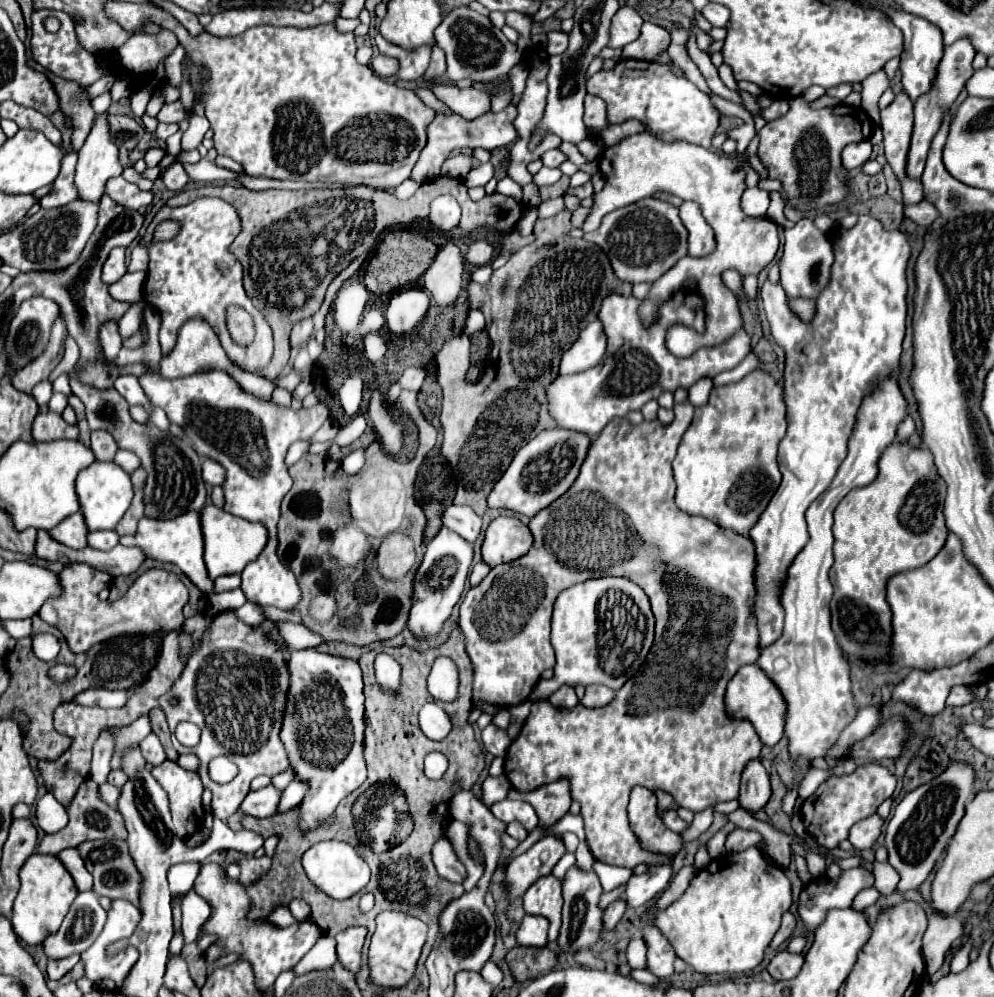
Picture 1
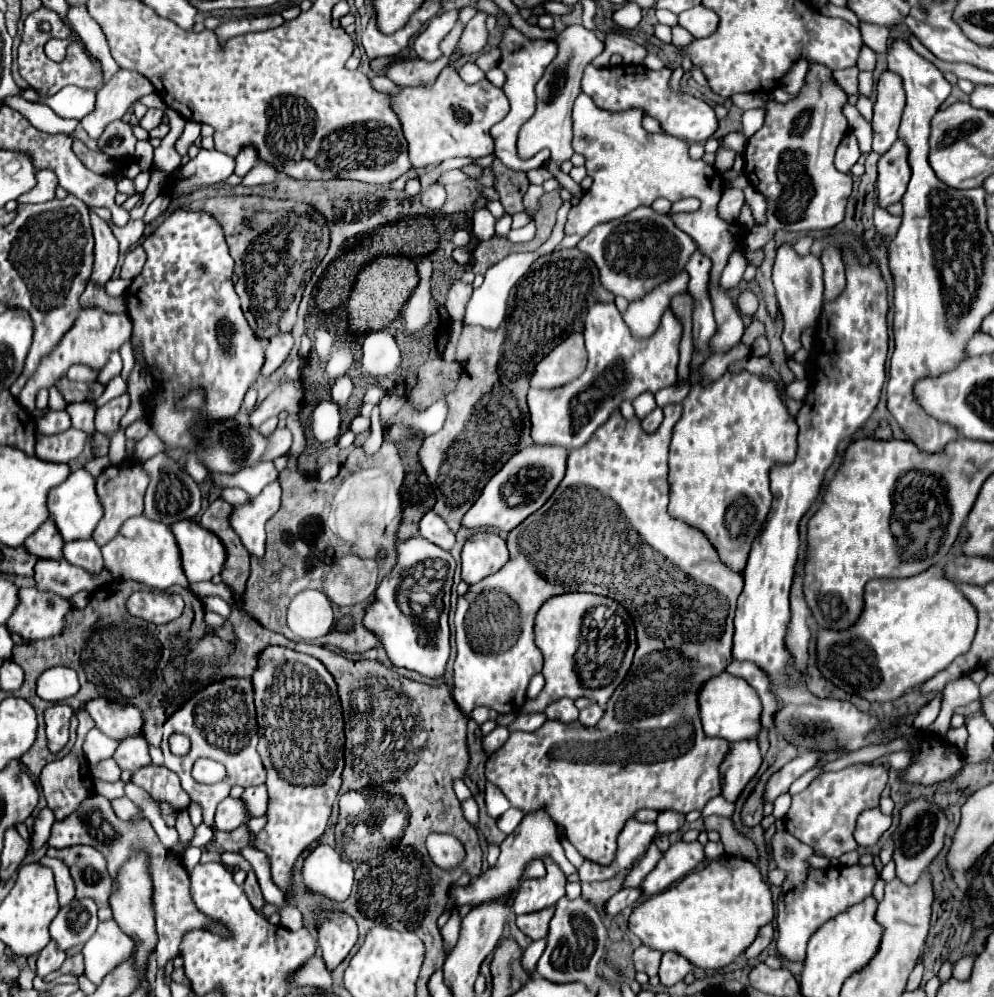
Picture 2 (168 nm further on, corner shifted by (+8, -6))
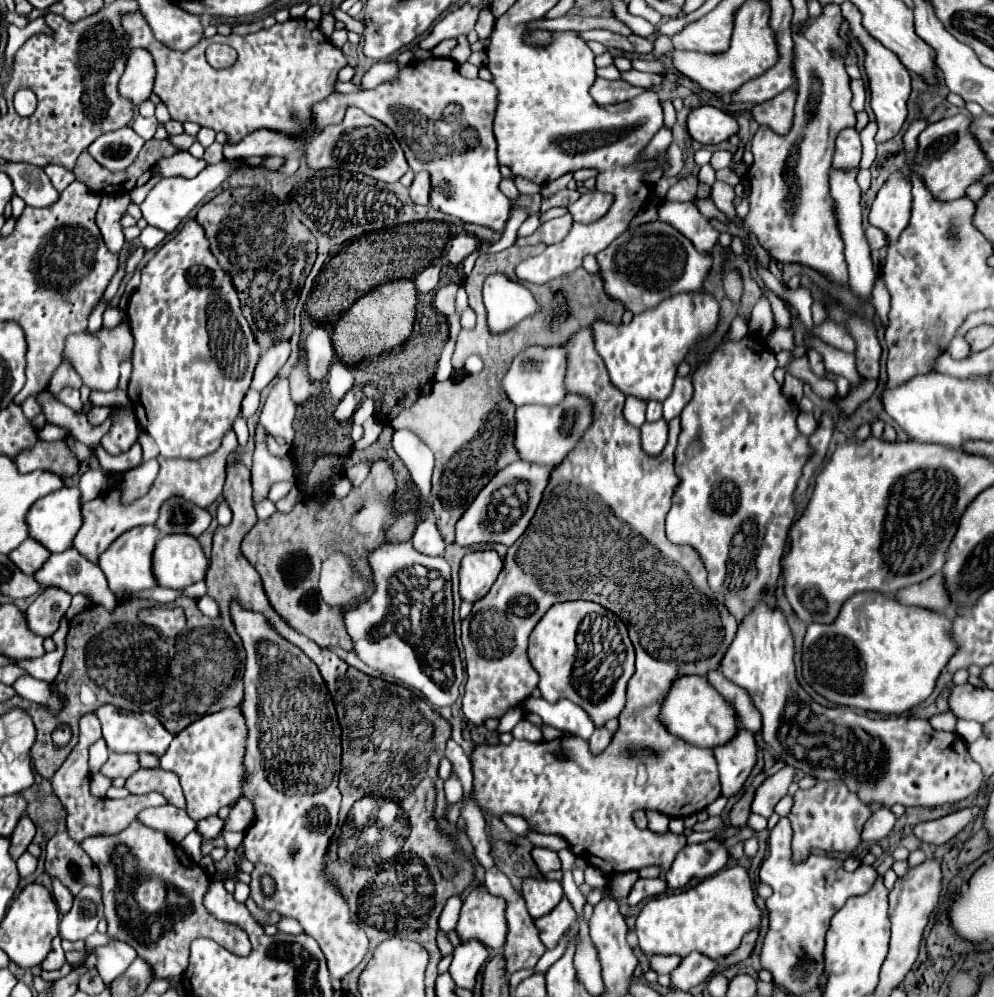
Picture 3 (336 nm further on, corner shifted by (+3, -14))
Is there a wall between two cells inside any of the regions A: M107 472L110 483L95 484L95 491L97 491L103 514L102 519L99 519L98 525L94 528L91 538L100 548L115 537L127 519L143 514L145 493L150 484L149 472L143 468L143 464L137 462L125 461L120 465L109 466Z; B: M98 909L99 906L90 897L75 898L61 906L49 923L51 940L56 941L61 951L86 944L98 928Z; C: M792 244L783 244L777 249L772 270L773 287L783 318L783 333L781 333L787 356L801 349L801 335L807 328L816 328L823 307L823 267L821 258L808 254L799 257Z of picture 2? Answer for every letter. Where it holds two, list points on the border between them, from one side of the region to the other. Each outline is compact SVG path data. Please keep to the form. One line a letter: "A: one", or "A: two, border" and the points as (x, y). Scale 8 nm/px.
A: one
B: one
C: one

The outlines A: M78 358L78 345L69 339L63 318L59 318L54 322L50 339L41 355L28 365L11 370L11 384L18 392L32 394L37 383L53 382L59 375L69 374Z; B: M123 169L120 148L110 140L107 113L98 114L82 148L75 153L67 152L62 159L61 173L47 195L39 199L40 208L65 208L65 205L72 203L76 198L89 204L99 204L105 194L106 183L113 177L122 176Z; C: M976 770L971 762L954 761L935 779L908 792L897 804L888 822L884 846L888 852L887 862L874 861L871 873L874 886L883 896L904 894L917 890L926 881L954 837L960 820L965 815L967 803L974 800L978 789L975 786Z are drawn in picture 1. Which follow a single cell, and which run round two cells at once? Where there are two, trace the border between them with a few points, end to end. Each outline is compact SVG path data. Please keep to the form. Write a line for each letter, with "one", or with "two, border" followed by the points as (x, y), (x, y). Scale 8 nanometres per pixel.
A: two, border (68, 339), (63, 343), (61, 358), (50, 371), (49, 379)
B: two, border (77, 152), (74, 173), (74, 188), (77, 192), (77, 197)
C: two, border (886, 862), (898, 875), (894, 889), (896, 892)

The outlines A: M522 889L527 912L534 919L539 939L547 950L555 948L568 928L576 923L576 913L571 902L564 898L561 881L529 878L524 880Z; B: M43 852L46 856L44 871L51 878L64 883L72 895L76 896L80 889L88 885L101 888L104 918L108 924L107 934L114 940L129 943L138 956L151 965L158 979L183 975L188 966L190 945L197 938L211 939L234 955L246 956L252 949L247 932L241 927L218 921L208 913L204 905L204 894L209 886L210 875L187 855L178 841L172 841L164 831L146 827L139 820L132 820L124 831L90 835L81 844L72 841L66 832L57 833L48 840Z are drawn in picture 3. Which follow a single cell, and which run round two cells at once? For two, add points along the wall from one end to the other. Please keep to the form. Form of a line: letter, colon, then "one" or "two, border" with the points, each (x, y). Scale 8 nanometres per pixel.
A: two, border (564, 898), (550, 911), (534, 919)
B: two, border (80, 844), (82, 850), (99, 870), (101, 888)

